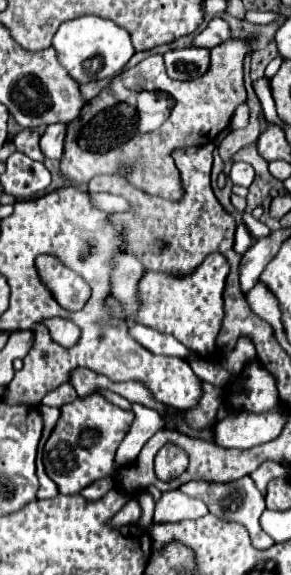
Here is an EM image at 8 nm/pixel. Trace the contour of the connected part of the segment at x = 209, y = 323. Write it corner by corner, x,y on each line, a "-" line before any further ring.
211,254
191,276
173,276
163,272
147,272
137,284
139,308
135,312
135,322
155,328
163,334
175,336
187,348
193,348
201,358
211,358
217,354
215,336
221,328
223,318
223,286
229,264
221,254

